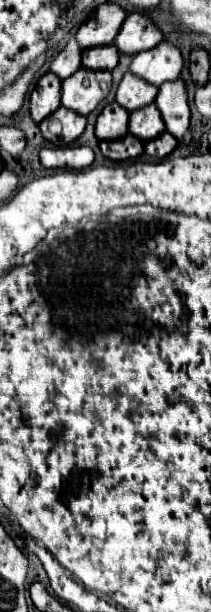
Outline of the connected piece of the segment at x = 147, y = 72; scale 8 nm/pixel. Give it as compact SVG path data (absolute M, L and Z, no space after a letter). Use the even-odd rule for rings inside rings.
M163 40L155 48L135 54L129 70L139 78L155 86L161 86L165 80L177 80L181 68L183 68L183 56L179 48Z

